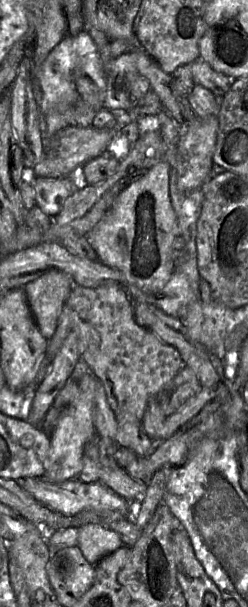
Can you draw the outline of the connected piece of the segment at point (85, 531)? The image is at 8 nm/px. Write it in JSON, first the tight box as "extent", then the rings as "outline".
{"extent":[77,523,122,565],"outline":[[[88,523],[79,527],[77,546],[85,559],[92,565],[96,565],[122,545],[120,535],[107,525]]]}

